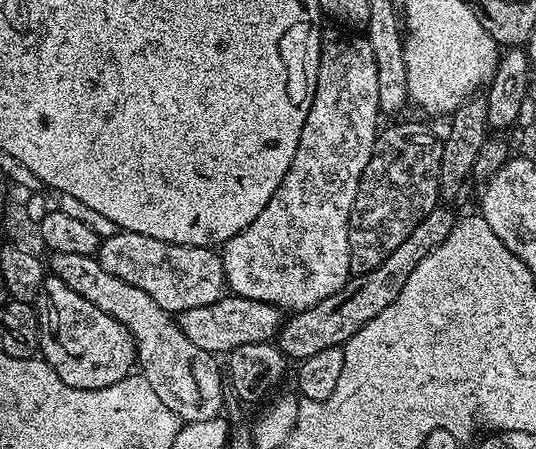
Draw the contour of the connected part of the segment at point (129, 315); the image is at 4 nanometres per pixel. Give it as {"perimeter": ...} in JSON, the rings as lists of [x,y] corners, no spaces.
{"perimeter":[[[58,252],[52,254],[50,260],[51,277],[62,280],[66,288],[78,292],[78,296],[90,300],[90,304],[102,308],[102,312],[114,316],[114,320],[130,331],[136,341],[139,373],[148,381],[150,388],[154,388],[162,404],[180,417],[181,423],[221,417],[226,382],[222,377],[221,363],[220,366],[216,363],[219,362],[217,355],[200,350],[198,344],[190,344],[190,340],[182,336],[180,325],[173,315],[154,304],[142,288],[134,288],[134,284],[126,284],[126,280],[118,280],[118,276],[110,276],[95,256]]]}

